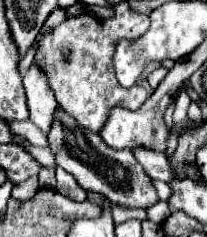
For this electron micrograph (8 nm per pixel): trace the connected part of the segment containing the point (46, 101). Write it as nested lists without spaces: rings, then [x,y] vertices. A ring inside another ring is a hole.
[[[31,65],[31,69],[23,77],[23,87],[27,93],[27,107],[29,107],[29,119],[45,133],[49,135],[49,129],[53,125],[53,113],[57,113],[59,103],[55,101],[55,95],[45,79],[45,75]]]

